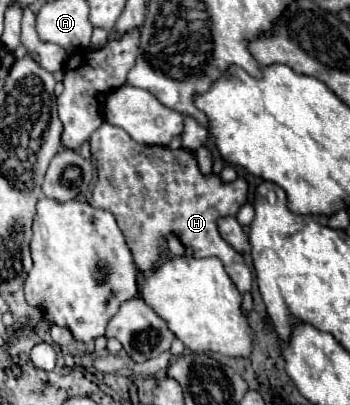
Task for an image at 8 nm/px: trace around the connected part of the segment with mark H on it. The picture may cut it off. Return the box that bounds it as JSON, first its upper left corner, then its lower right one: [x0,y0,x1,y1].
[89,122,251,294]

